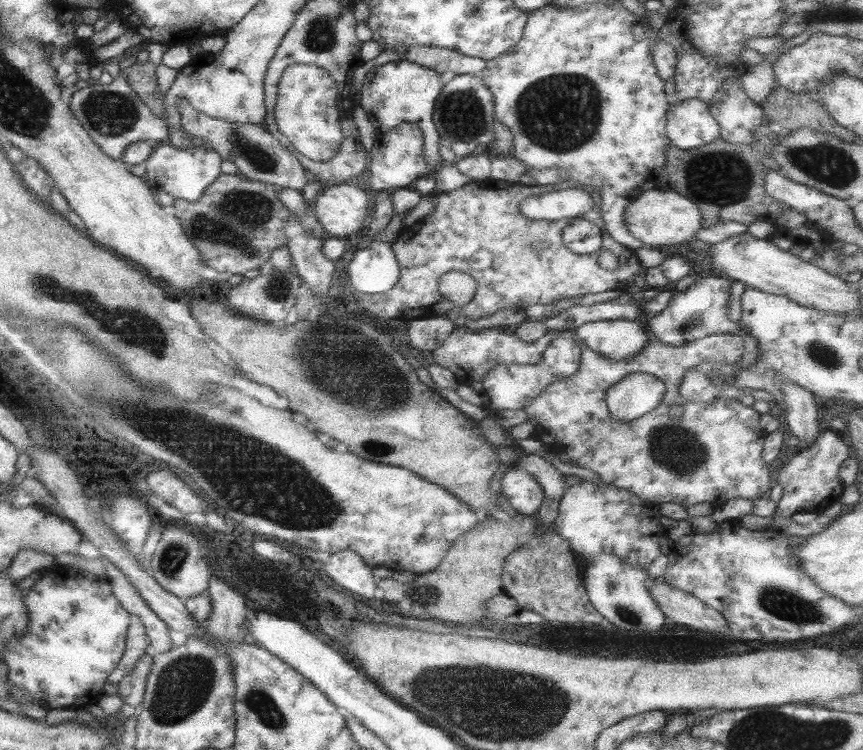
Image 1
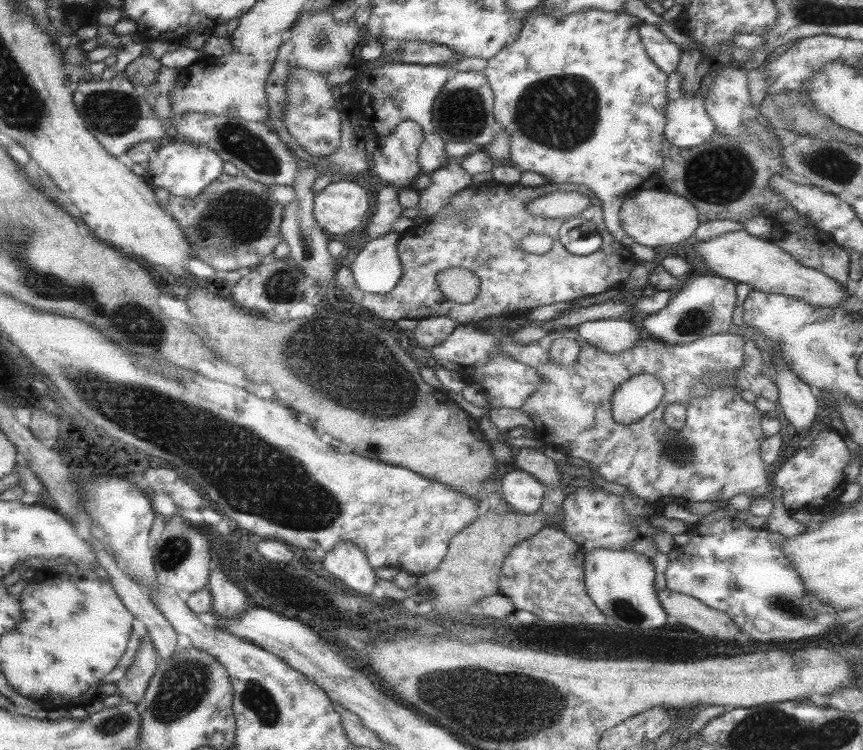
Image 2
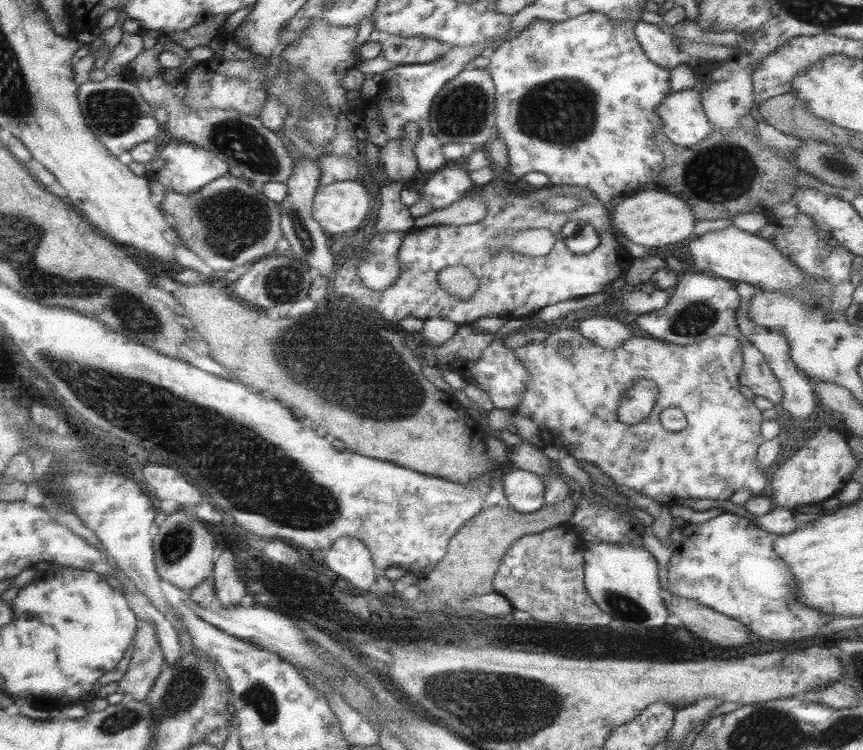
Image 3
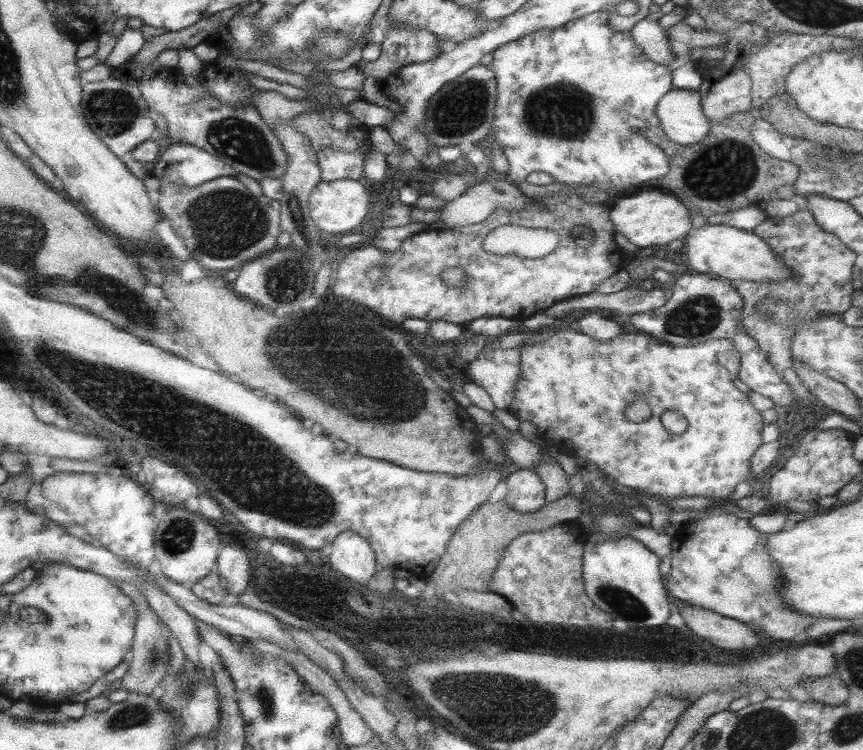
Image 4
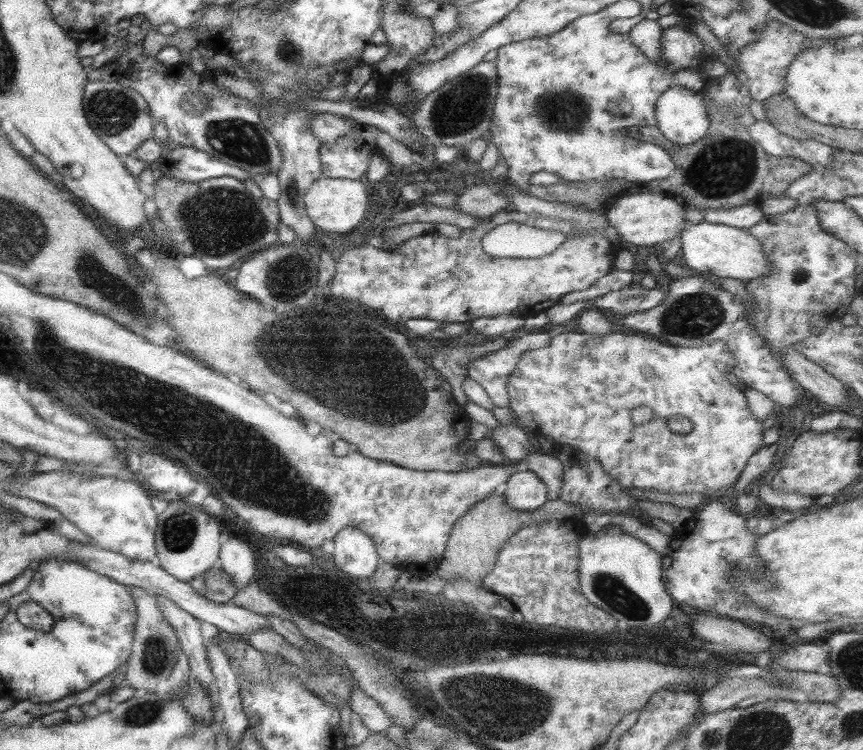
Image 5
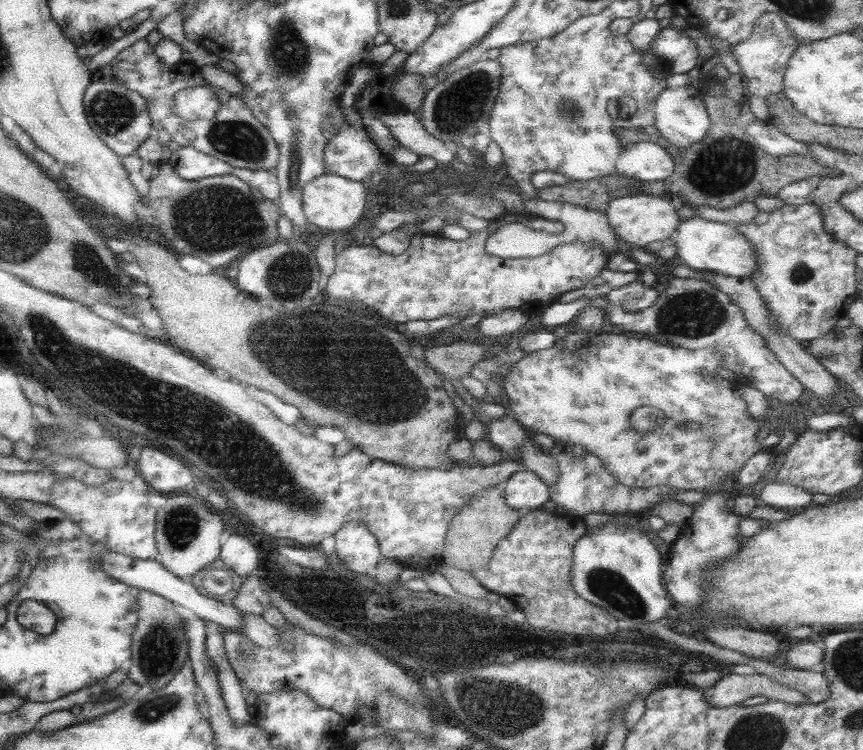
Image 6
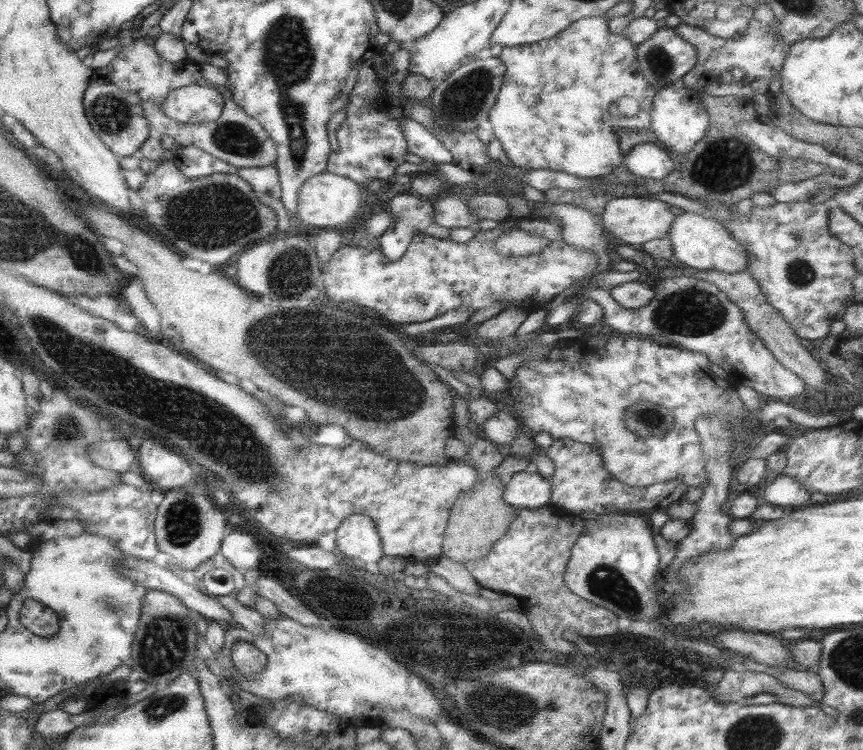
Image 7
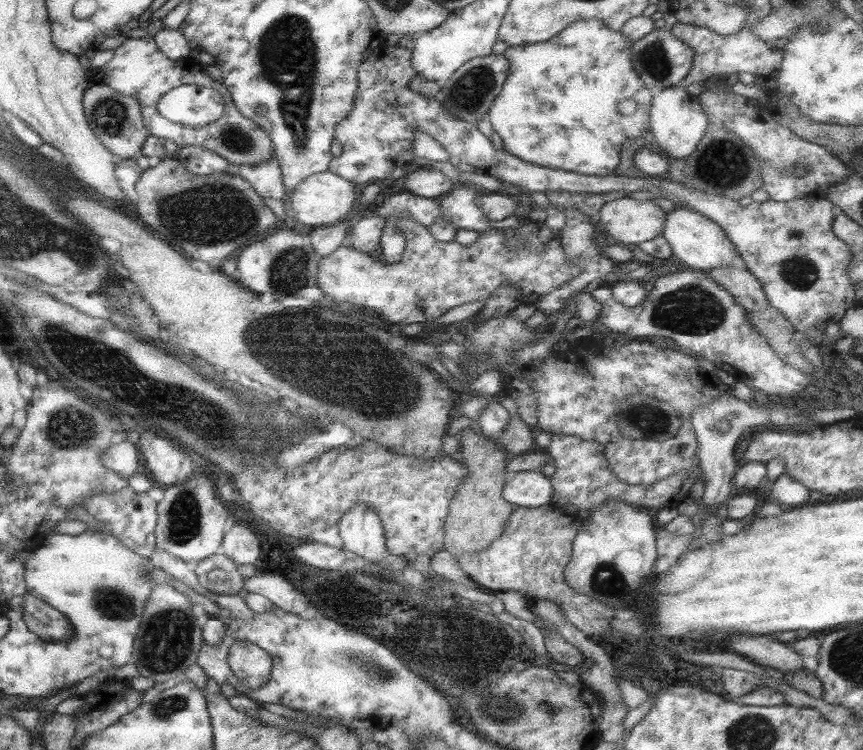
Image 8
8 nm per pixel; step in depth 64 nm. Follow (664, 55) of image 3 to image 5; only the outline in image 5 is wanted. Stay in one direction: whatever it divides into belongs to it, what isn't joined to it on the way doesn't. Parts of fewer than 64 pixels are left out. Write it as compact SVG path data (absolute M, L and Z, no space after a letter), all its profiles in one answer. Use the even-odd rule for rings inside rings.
M646 18L634 24L627 32L629 42L645 55L645 58L653 61L660 57L660 36L662 28L658 22Z

